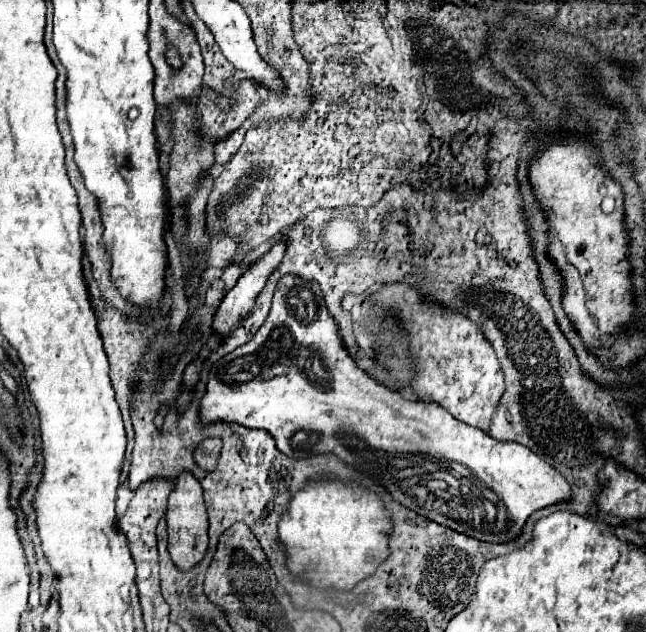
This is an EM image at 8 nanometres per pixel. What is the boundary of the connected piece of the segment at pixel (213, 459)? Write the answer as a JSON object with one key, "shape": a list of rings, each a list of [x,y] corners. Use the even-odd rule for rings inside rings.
{"shape":[[[205,439],[197,445],[197,449],[193,451],[193,459],[195,463],[205,469],[207,473],[215,471],[217,469],[217,461],[219,461],[219,453],[221,453],[221,447],[223,447],[223,441],[219,439]]]}

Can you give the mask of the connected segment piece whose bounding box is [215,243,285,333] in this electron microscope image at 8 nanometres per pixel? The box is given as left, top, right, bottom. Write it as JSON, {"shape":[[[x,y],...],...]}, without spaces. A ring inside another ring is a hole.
{"shape":[[[285,243],[273,245],[273,249],[261,257],[255,265],[251,265],[237,281],[237,285],[223,297],[219,311],[215,315],[215,331],[227,333],[229,329],[237,327],[237,323],[251,313],[255,305],[255,297],[261,293],[263,285],[271,269],[277,269],[285,253]]]}

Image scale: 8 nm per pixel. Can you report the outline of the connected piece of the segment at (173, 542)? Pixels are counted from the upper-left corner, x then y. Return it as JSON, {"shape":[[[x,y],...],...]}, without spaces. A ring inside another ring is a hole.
{"shape":[[[191,473],[179,475],[179,479],[169,495],[169,507],[167,507],[165,519],[167,519],[167,539],[169,539],[171,559],[179,571],[187,573],[191,567],[195,567],[205,557],[205,551],[209,547],[203,489],[201,489],[201,483]]]}

